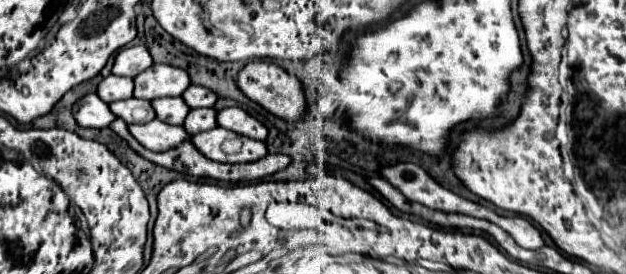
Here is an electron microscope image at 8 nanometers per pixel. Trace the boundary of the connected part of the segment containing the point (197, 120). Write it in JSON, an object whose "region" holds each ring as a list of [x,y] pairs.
{"region":[[[191,109],[183,127],[191,135],[201,133],[201,131],[209,131],[209,129],[217,127],[217,113],[215,113],[215,109]]]}

